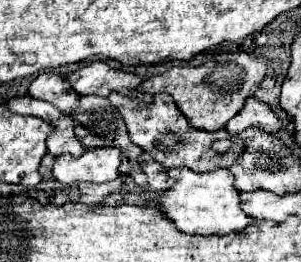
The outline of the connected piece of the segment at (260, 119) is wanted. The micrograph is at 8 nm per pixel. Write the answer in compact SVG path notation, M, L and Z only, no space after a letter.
M247 98L243 108L239 110L239 114L235 114L227 122L225 130L231 136L239 136L247 128L259 128L259 130L265 130L265 132L273 134L273 132L277 132L281 127L281 120L275 116L275 112L267 104L263 104L263 102L255 100L255 98Z

